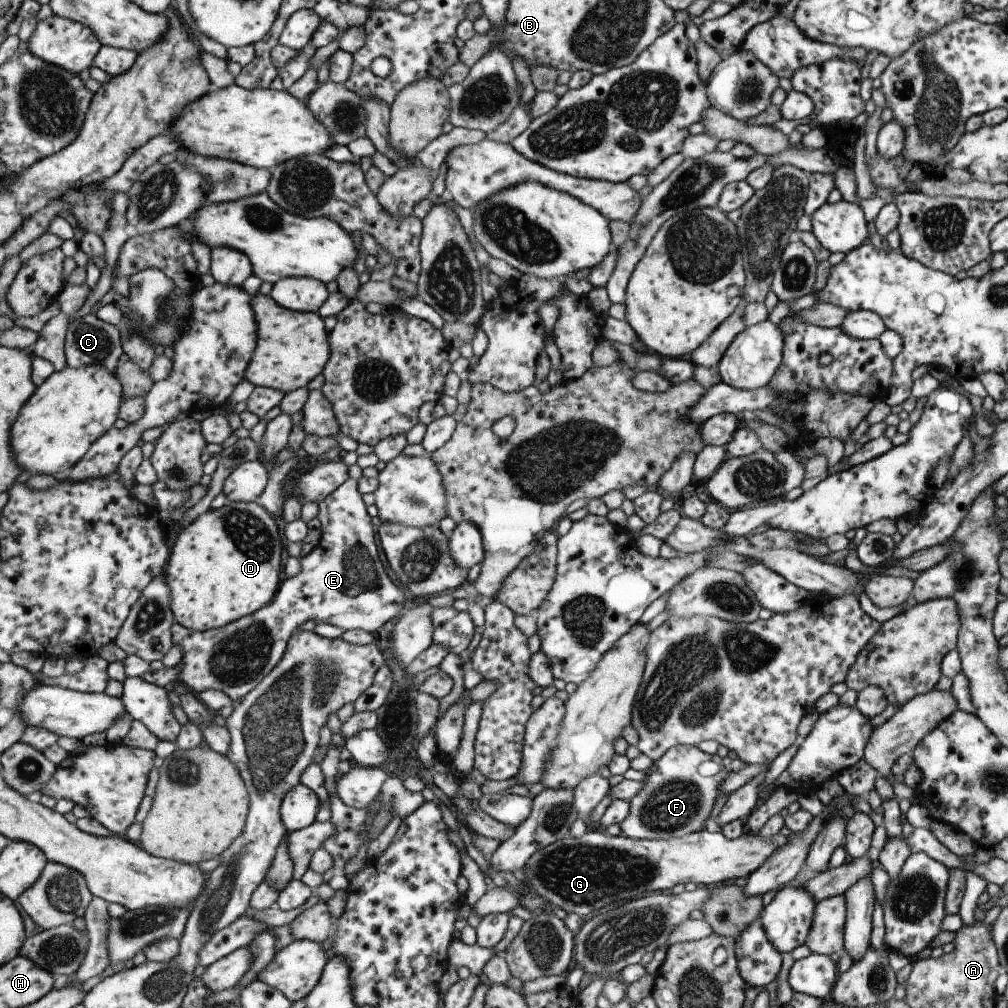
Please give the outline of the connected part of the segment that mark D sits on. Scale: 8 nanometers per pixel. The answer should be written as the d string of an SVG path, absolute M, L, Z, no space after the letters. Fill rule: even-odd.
M233 501L226 503L220 509L212 509L201 515L195 522L192 522L186 529L183 529L173 541L170 562L165 570L165 576L172 588L172 609L177 622L194 631L210 631L221 628L236 620L249 616L261 610L263 606L270 605L279 592L281 586L281 532L275 522L273 515L269 514L263 506L245 501Z

